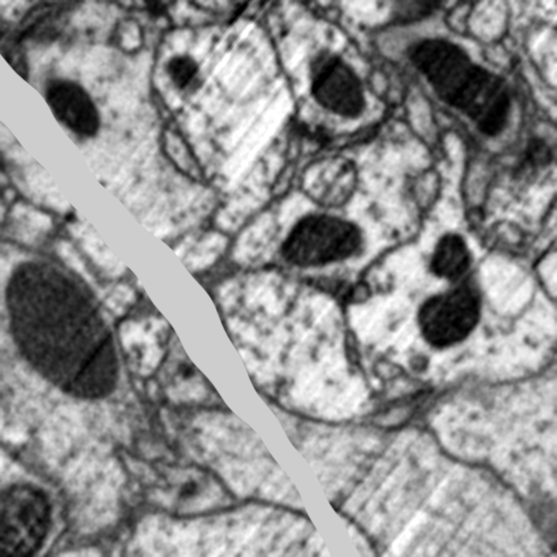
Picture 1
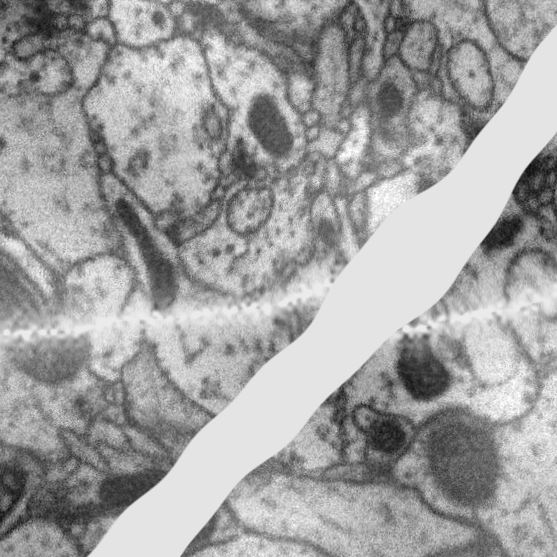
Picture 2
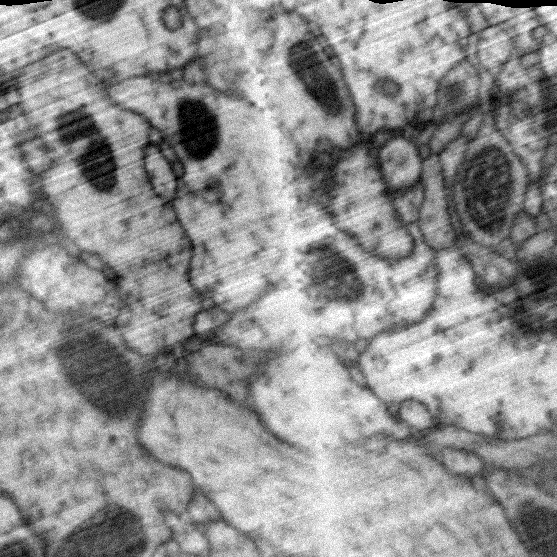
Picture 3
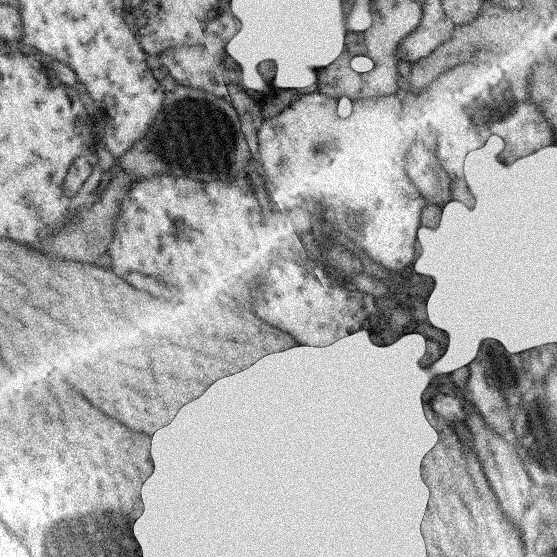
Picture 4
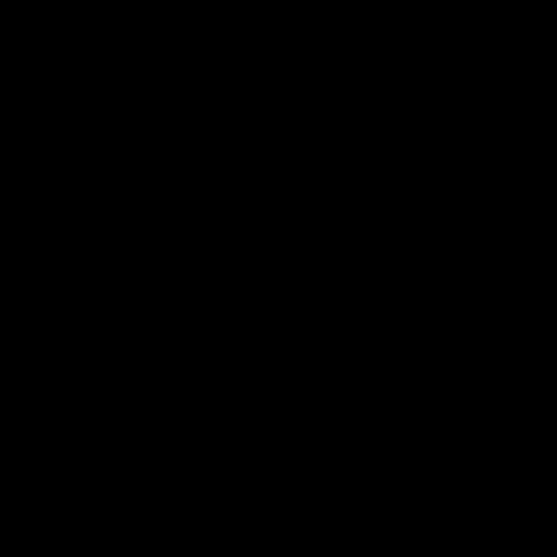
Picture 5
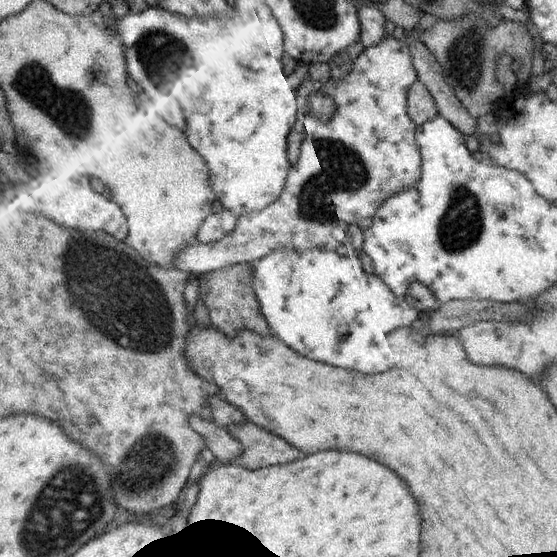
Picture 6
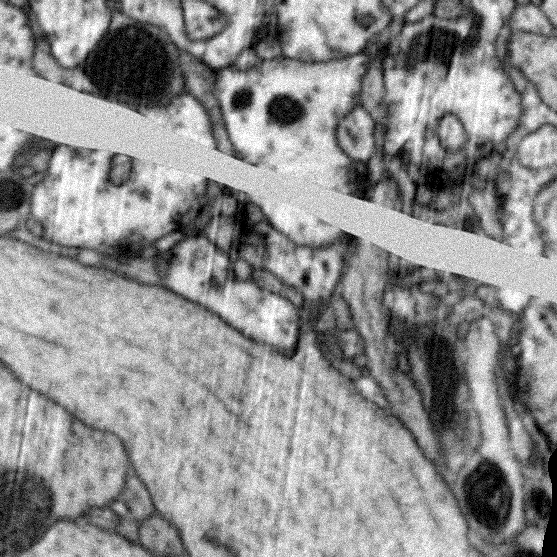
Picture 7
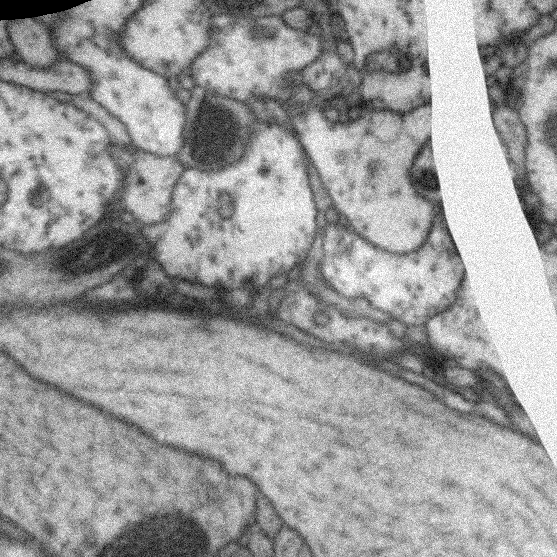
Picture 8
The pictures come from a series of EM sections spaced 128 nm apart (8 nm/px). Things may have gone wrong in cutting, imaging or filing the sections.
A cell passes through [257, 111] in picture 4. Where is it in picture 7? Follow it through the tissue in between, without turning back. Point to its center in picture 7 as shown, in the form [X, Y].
[200, 80]

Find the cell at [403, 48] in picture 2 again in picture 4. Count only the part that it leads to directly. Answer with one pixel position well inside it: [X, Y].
[463, 5]

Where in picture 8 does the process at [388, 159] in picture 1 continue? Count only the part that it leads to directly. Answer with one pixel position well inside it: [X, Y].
[410, 288]

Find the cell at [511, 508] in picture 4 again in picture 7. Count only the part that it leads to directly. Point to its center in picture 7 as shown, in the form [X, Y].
[364, 284]

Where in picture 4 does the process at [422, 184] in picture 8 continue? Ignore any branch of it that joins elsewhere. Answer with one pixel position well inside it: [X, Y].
[427, 175]

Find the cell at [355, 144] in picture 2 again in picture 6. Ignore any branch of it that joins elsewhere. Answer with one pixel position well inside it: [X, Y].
[472, 231]

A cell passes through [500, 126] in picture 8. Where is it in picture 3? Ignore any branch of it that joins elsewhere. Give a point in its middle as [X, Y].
[435, 223]

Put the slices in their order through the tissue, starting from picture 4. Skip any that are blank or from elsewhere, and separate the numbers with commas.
4, 7, 8, 3, 6, 1, 2

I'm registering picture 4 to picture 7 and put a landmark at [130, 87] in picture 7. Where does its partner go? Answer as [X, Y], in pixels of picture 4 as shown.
[180, 157]

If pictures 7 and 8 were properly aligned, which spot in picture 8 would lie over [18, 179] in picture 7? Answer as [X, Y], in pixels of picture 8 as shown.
[138, 221]

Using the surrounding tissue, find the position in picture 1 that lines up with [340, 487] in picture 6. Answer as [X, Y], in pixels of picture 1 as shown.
[277, 546]

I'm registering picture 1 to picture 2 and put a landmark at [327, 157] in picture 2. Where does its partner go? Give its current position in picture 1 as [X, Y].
[417, 138]

